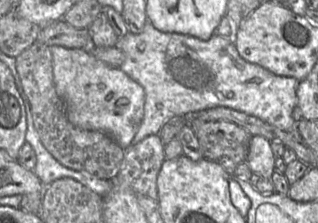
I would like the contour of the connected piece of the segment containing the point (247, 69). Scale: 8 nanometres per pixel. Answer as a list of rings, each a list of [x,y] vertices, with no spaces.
[[[148,20],[138,34],[127,32],[118,38],[115,47],[124,54],[120,70],[138,82],[145,92],[144,114],[131,145],[139,143],[149,135],[158,134],[163,124],[173,116],[187,114],[218,106],[253,115],[284,131],[296,129],[292,117],[297,105],[296,90],[299,81],[294,77],[276,75],[260,65],[244,60],[233,41],[214,33],[208,40],[157,30]]]

